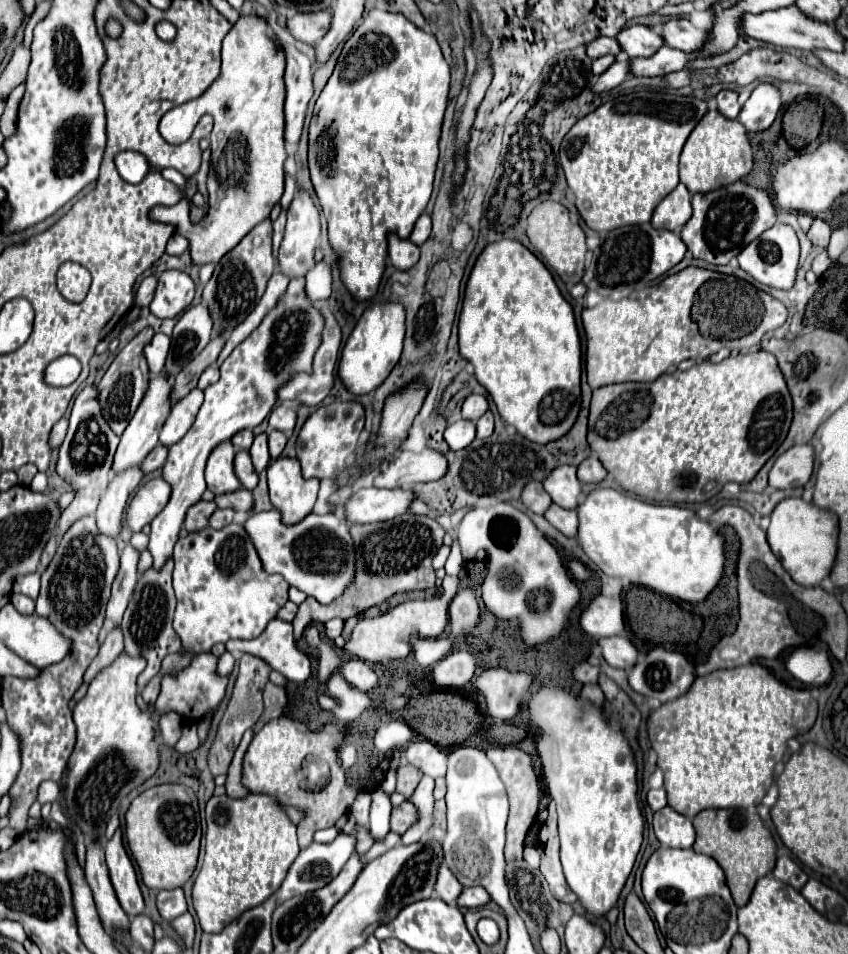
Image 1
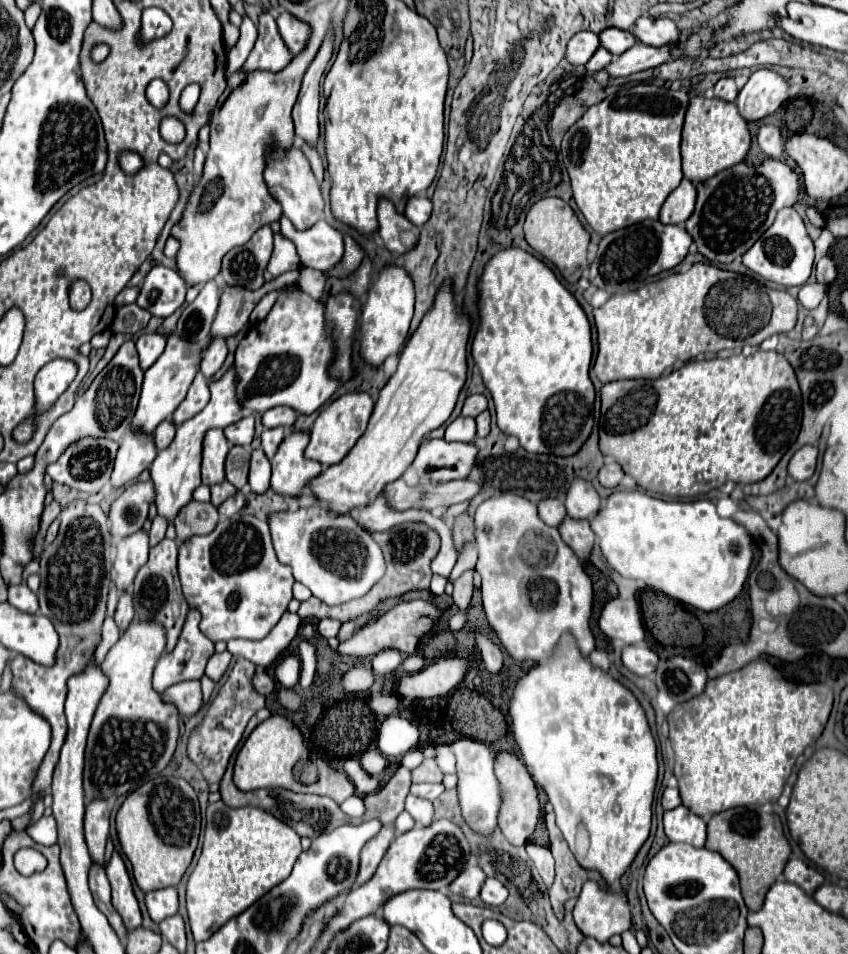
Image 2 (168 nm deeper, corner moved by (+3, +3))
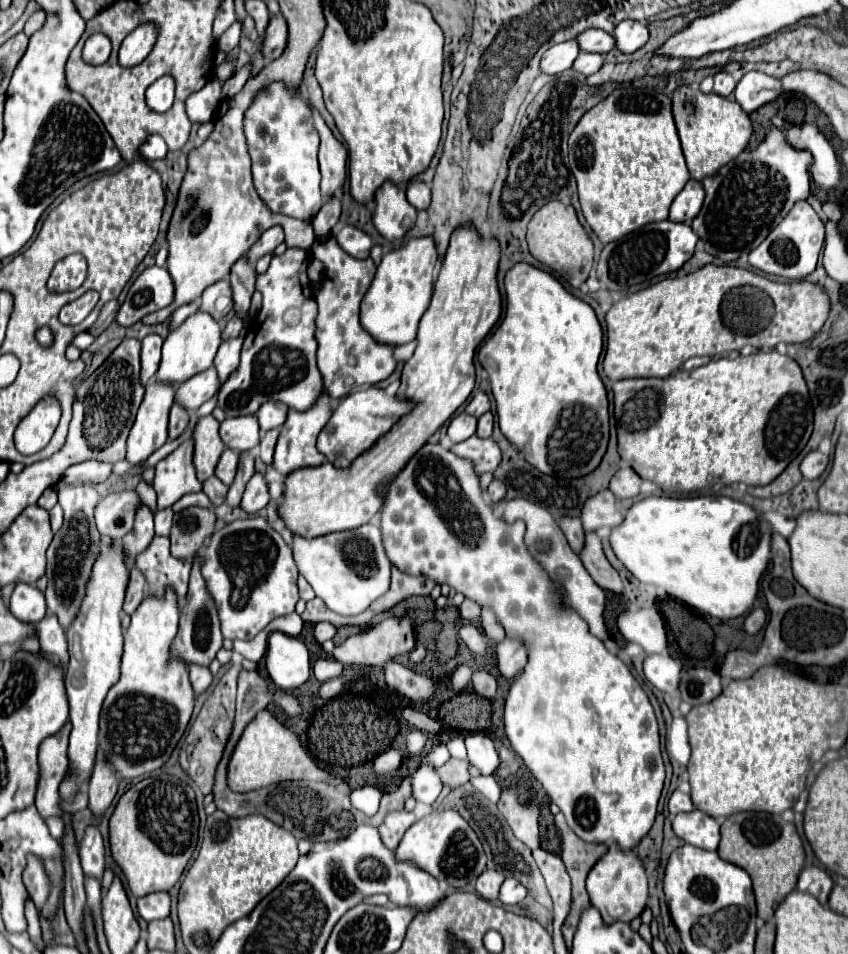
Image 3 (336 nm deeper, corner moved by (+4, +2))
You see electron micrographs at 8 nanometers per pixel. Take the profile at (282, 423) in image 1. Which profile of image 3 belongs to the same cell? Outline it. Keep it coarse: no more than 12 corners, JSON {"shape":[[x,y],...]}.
{"shape":[[267,401],[257,411],[263,431],[285,423],[285,403]]}

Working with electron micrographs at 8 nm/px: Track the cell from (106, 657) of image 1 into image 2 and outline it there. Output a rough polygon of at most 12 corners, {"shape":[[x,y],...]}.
{"shape":[[130,594],[120,596],[114,614],[118,630],[130,626],[134,618]]}

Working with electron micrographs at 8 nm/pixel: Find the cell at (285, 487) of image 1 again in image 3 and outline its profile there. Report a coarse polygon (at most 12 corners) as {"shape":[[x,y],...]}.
{"shape":[[331,397],[307,411],[289,409],[273,467],[287,473],[325,463],[319,431],[331,419]]}

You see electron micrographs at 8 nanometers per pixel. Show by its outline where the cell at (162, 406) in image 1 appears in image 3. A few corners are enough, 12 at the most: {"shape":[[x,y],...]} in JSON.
{"shape":[[197,311],[171,331],[155,381],[209,369],[221,327]]}

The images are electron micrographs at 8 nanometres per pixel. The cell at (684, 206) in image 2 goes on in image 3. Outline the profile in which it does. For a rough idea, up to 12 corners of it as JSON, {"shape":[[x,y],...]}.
{"shape":[[691,179],[671,205],[669,219],[689,223],[701,211],[705,191]]}

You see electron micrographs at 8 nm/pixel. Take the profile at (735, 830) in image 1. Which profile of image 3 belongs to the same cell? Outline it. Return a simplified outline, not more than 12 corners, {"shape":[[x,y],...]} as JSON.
{"shape":[[737,813],[719,857],[753,877],[757,915],[773,919],[805,865],[793,823]]}

